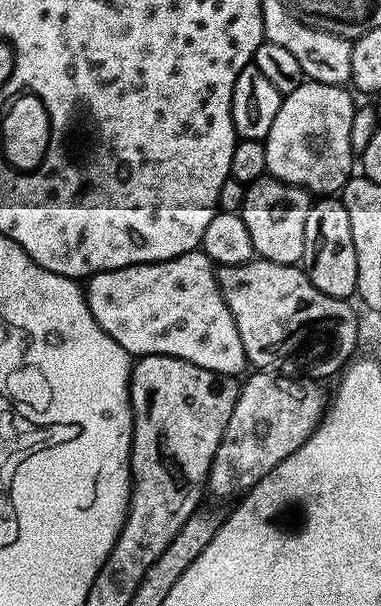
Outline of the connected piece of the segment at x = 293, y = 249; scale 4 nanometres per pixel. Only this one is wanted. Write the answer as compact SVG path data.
M267 174L247 185L239 213L242 222L246 222L246 230L250 230L253 253L261 260L299 265L306 246L306 218L313 203L313 197L305 188L295 188Z

